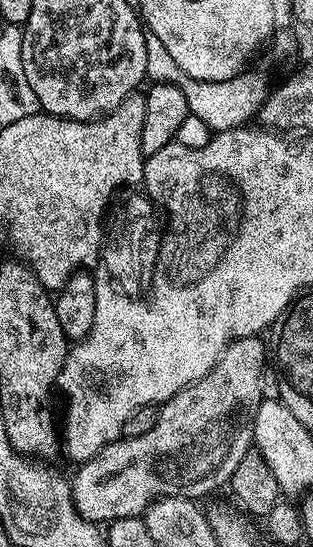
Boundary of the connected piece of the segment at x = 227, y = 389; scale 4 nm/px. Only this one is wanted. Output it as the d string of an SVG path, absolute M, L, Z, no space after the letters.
M262 337L238 338L235 342L231 342L224 348L222 354L219 355L217 364L209 371L201 380L197 380L192 386L187 386L181 392L174 394L170 400L162 403L158 407L159 415L157 422L149 432L142 433L141 436L133 436L132 438L121 437L115 442L110 442L105 448L101 448L95 457L89 461L82 463L78 467L79 470L75 474L75 478L70 479L71 499L77 508L77 512L87 522L96 524L110 524L119 518L137 518L147 513L147 509L155 503L159 498L168 498L169 496L181 496L182 498L194 498L203 500L206 494L211 494L214 490L219 490L228 485L233 476L233 472L237 472L237 464L241 464L241 460L245 457L245 452L252 449L253 439L251 437L251 420L253 411L260 402L264 401L263 394L263 361L268 361L269 350L263 347Z

